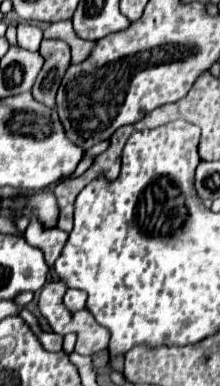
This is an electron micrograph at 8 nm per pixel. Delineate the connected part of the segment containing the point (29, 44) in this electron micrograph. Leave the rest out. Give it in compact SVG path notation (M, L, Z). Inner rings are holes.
M20 22L18 24L18 44L28 48L28 50L38 50L42 42L42 30L30 22Z

